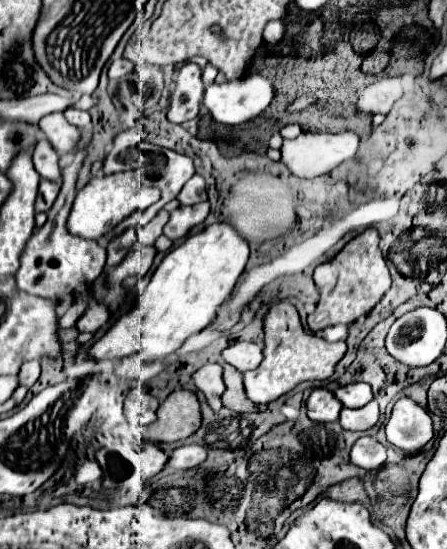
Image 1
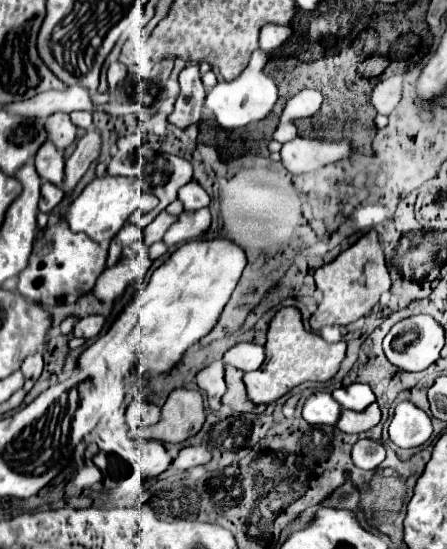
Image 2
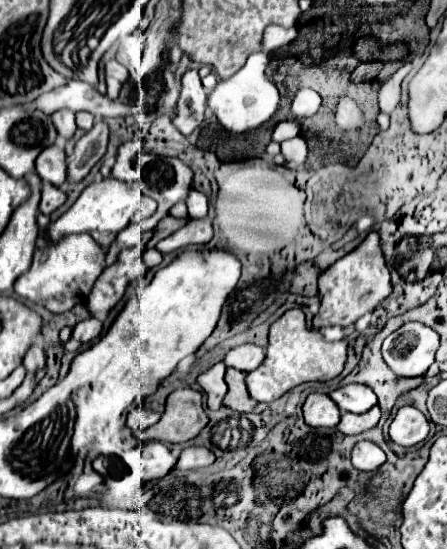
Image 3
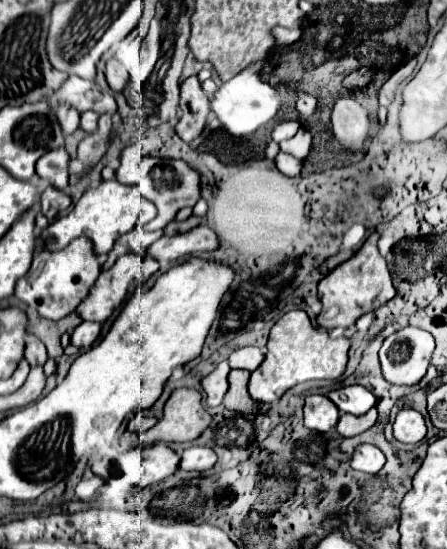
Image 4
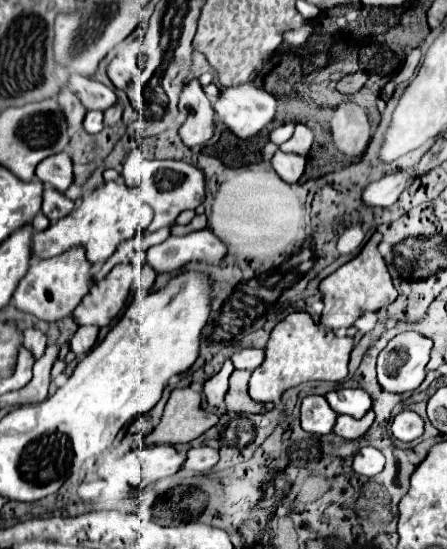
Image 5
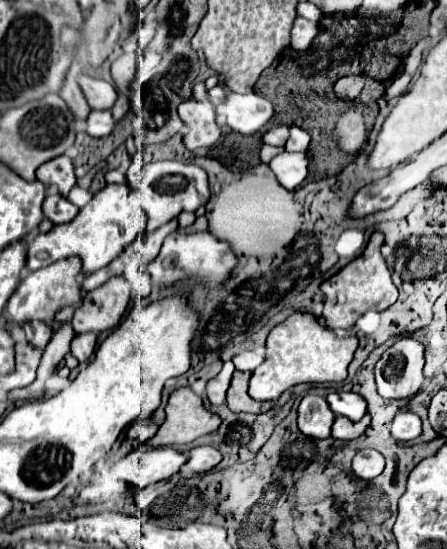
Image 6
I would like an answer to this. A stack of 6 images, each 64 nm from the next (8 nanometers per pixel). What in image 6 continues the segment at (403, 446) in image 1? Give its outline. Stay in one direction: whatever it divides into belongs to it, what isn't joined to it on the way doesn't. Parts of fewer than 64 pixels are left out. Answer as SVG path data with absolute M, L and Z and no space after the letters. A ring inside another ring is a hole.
M398 412L392 422L392 436L396 440L414 440L422 434L422 422L414 412Z

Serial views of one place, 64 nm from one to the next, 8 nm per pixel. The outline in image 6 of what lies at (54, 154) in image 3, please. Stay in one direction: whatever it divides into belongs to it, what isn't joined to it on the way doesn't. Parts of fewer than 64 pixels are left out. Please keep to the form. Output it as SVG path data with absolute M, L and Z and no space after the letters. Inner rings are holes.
M66 154L44 162L36 170L36 178L46 186L54 184L62 196L66 196L70 192L70 188L76 184L74 166L72 166L72 160Z

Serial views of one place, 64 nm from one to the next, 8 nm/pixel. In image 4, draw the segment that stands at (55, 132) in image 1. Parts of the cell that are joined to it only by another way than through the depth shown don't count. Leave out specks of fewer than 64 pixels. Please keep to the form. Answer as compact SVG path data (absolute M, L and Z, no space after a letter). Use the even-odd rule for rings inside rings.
M58 106L56 118L58 118L60 126L62 126L64 136L72 134L72 132L78 128L78 124L80 124L80 114L78 114L76 110L72 110L70 106Z

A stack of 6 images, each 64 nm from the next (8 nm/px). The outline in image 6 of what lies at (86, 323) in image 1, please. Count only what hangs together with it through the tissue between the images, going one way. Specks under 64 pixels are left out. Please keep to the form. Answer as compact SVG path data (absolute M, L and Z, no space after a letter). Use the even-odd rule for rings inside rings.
M84 332L84 334L76 334L72 338L72 350L70 352L78 358L80 364L84 364L94 354L94 348L96 348L96 332Z

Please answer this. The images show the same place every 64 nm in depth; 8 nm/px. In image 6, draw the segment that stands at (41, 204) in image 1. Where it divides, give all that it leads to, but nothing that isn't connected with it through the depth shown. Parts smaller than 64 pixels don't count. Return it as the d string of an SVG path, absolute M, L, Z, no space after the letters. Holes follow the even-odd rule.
M58 192L54 194L48 194L44 198L44 204L42 204L42 210L44 210L44 216L52 222L52 224L64 224L64 222L70 222L74 220L78 208L66 200L64 196L60 196Z

